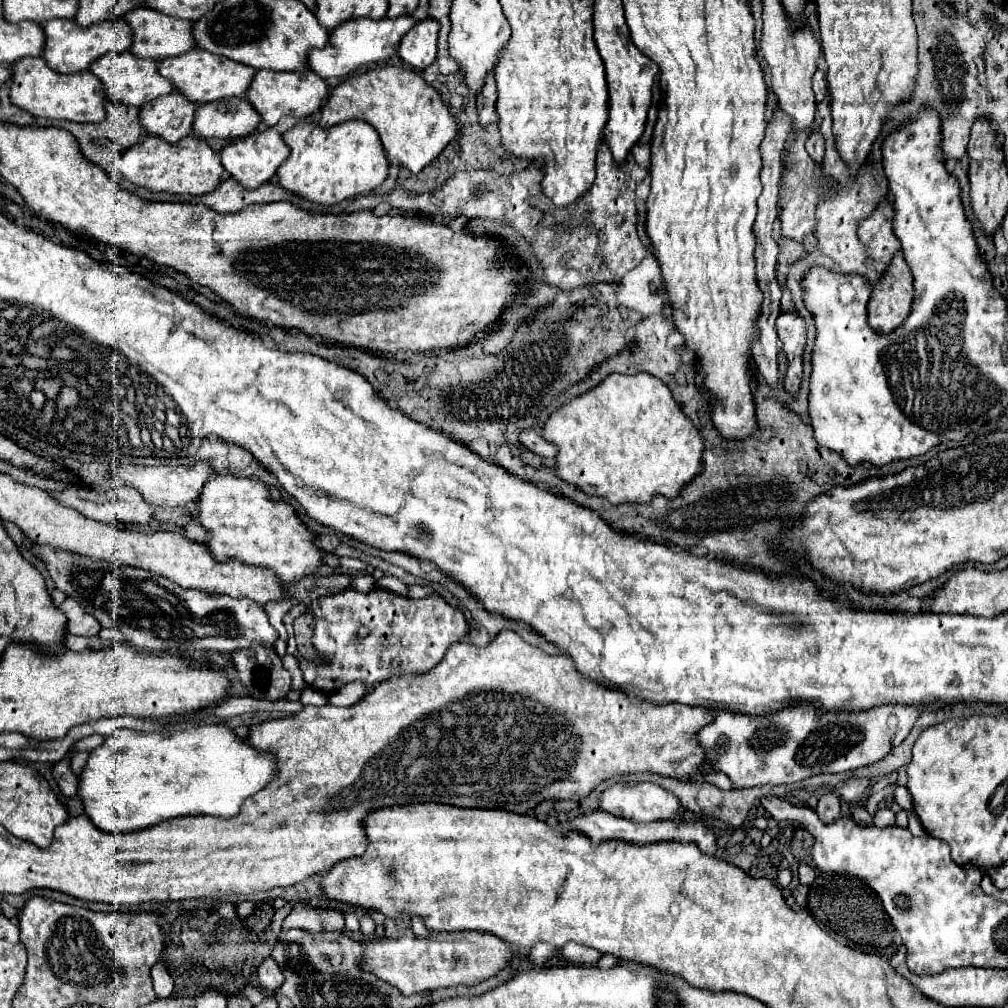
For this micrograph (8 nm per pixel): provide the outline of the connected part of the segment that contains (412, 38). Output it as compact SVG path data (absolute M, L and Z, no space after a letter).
M435 19L419 21L403 37L403 45L399 45L399 57L413 69L427 69L437 59L437 33L439 23Z

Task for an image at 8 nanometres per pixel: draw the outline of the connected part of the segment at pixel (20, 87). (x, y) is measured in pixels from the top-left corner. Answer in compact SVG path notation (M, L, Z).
M23 57L15 61L9 97L13 105L31 113L33 117L65 119L77 123L101 123L105 119L103 83L91 71L69 75L55 73L47 67L43 57Z

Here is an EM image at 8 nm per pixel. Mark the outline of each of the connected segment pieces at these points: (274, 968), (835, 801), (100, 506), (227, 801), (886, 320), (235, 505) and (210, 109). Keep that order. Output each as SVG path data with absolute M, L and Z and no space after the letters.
M269 957L261 963L261 971L257 971L257 979L265 993L275 993L283 985L283 973L275 963L275 959Z
M831 791L823 793L823 795L819 797L819 803L817 803L815 811L817 811L817 815L819 815L819 819L821 819L823 823L835 821L835 819L839 817L839 797L837 797L835 793L831 793Z
M71 487L67 491L61 491L61 493L51 493L59 503L67 505L67 507L73 507L75 511L79 511L81 515L89 517L89 519L95 519L95 521L103 521L103 523L115 523L115 521L121 521L121 523L127 523L127 525L149 525L153 519L155 519L155 509L153 505L149 505L141 493L133 487L119 487L107 495L101 495L97 491L91 491L91 489L77 489L77 487Z
M203 725L203 727L191 727L191 729L169 729L169 731L155 731L155 733L145 733L145 731L135 731L135 729L117 729L111 737L106 737L103 745L99 745L97 749L93 749L89 753L89 759L79 775L79 787L77 787L77 797L83 803L85 815L89 817L89 821L107 833L129 833L129 831L137 831L137 829L147 829L151 825L157 825L161 821L167 819L175 819L175 817L185 817L185 815L215 815L215 817L233 817L239 813L241 803L255 795L259 789L263 789L263 785L267 785L269 781L275 779L275 761L269 753L259 753L255 749L251 749L243 739L239 739L231 727L225 725Z
M895 251L891 265L875 283L869 297L869 325L877 333L891 333L909 315L913 301L913 275L903 257Z
M215 475L207 481L203 487L203 493L197 501L197 507L201 511L199 523L207 531L207 547L219 561L237 559L241 563L253 565L253 567L269 567L277 573L277 577L283 583L293 583L301 577L313 575L319 565L323 563L323 549L315 543L315 533L307 529L307 525L299 519L295 509L285 501L273 501L269 495L269 489L259 479L241 479L233 475Z
M245 97L211 101L197 107L193 131L203 139L237 139L253 133L261 117Z

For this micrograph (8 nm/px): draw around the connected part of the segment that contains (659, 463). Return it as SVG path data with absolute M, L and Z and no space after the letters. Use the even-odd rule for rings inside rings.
M613 373L595 389L563 405L549 417L543 439L559 447L557 475L591 496L605 497L613 505L631 501L651 501L655 495L679 497L681 491L701 473L705 439L699 427L683 413L673 399L671 389L649 373L619 375Z

